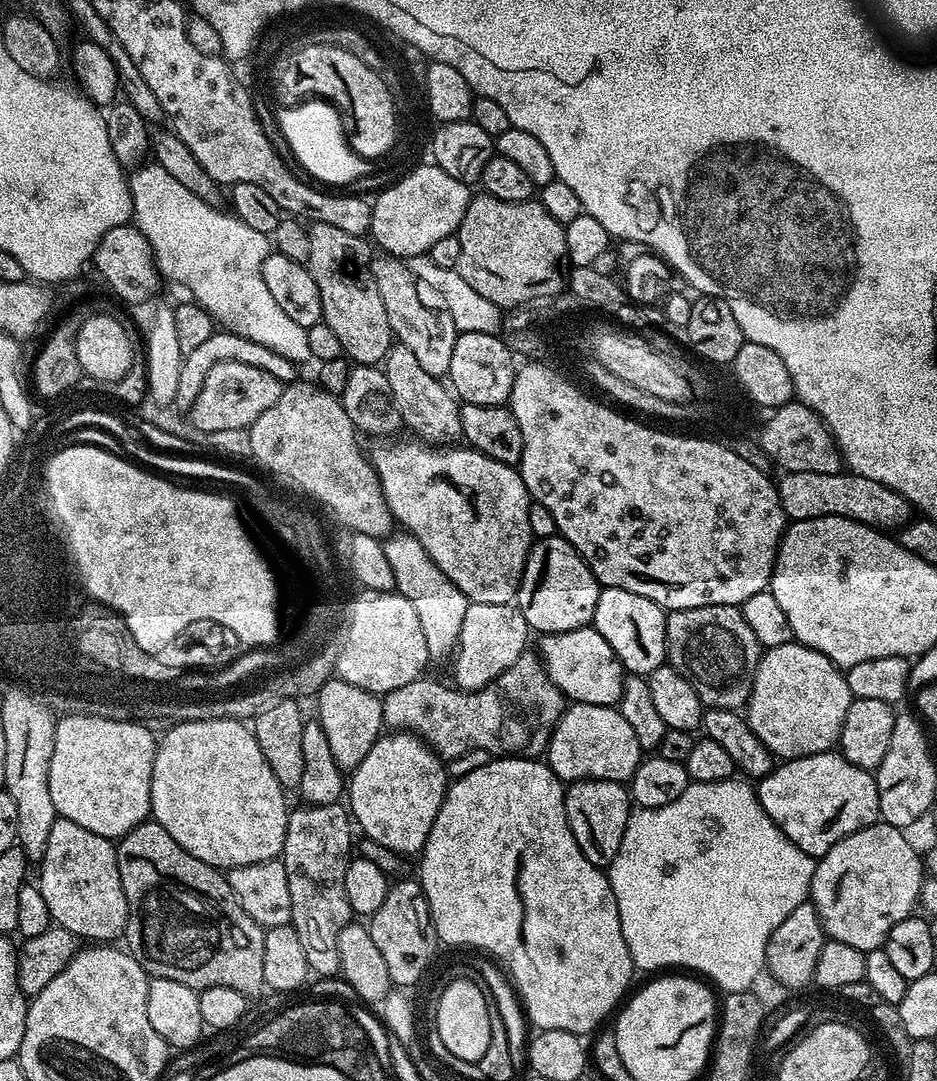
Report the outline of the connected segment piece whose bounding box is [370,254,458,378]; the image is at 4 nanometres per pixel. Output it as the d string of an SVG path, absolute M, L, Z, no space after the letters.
M380 254L371 261L370 267L374 282L378 282L378 294L382 294L382 307L386 310L386 318L390 318L393 337L410 348L411 353L418 358L419 365L428 374L439 378L447 377L458 335L454 318L450 318L448 312L435 312L424 305L424 300L420 297L421 285L403 259Z

